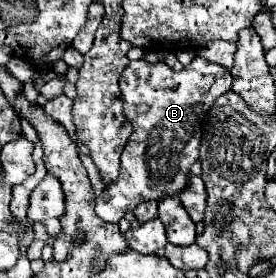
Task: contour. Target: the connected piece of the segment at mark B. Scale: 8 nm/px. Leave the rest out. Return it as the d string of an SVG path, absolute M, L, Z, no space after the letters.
M195 57L187 67L179 73L169 69L163 61L147 63L147 61L131 61L119 79L121 85L121 101L125 109L125 117L133 123L133 133L123 147L121 153L121 169L115 183L105 187L95 203L95 213L109 223L119 223L119 219L135 209L143 201L161 201L165 197L179 195L189 183L189 169L199 159L199 143L201 143L201 125L209 107L231 89L231 73L229 69L215 65L203 57Z

